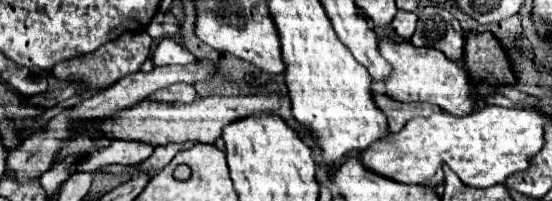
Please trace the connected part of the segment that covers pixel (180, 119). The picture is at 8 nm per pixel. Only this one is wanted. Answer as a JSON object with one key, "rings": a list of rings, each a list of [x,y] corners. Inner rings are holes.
{"rings":[[[269,93],[269,95],[237,95],[237,97],[219,97],[219,95],[211,95],[205,99],[195,99],[189,105],[183,103],[155,103],[155,101],[143,101],[137,103],[129,109],[119,111],[119,115],[99,121],[93,129],[85,131],[87,135],[95,135],[99,129],[113,137],[113,139],[125,139],[125,141],[141,141],[141,143],[149,143],[153,147],[159,145],[169,145],[169,143],[185,143],[185,141],[195,141],[195,143],[215,143],[221,133],[223,127],[237,121],[237,119],[245,119],[245,117],[259,117],[259,115],[279,115],[283,121],[287,121],[289,127],[293,127],[293,131],[297,135],[301,135],[301,139],[309,137],[309,131],[305,127],[299,127],[299,123],[295,123],[295,117],[291,115],[291,101],[287,97]]]}

